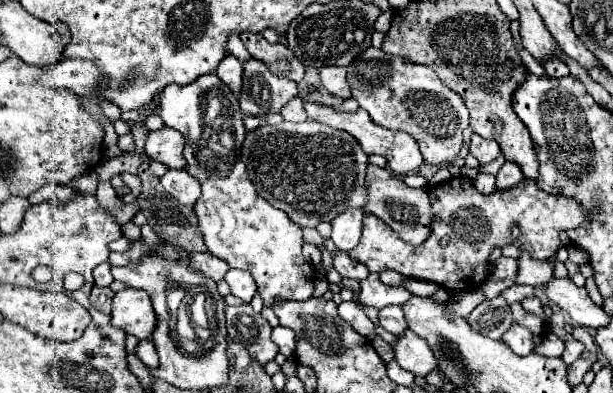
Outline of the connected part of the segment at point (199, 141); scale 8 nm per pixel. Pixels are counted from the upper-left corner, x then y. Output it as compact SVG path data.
M207 73L203 77L197 77L189 85L167 85L159 95L159 115L167 127L173 127L185 135L187 145L183 155L187 159L187 171L199 179L203 189L201 197L195 203L195 215L199 217L199 229L205 237L209 253L225 259L235 269L249 271L267 307L271 307L275 299L293 299L293 301L309 299L313 295L315 269L307 265L307 261L301 255L303 247L301 227L295 225L283 211L267 203L267 199L257 195L253 183L245 173L245 165L239 159L241 143L245 139L245 127L235 93L231 93L231 89L227 89L227 85L223 85L215 73Z

